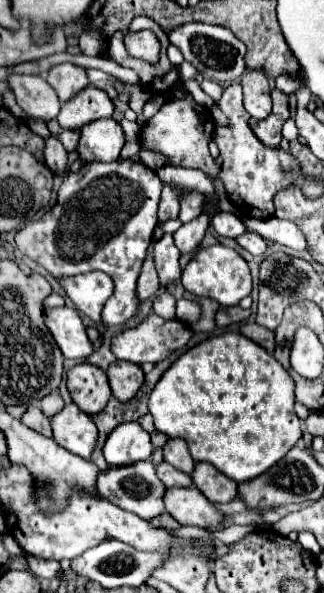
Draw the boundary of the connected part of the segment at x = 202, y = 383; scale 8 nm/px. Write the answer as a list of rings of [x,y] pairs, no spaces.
[[[242,334],[212,336],[184,352],[158,380],[148,400],[154,426],[168,438],[184,438],[196,462],[210,462],[236,482],[248,482],[272,468],[302,438],[294,412],[294,380],[284,366]]]

